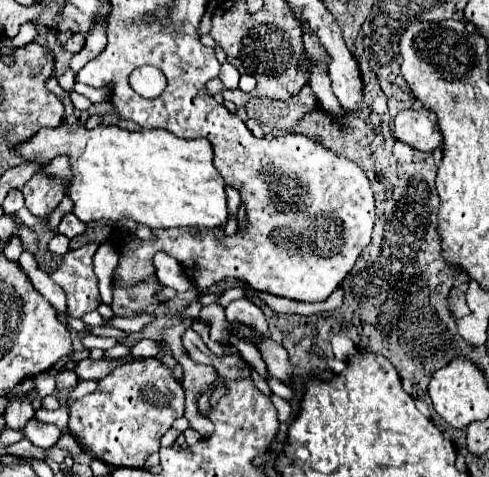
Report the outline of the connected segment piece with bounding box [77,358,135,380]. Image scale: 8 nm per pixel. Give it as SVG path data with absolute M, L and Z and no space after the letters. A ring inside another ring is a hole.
M117 358L117 360L97 360L97 362L93 362L93 360L79 360L77 362L77 374L79 374L79 378L81 380L93 380L93 378L103 378L109 370L113 370L115 366L121 366L121 364L125 364L125 362L131 362L131 360L135 360L135 358Z

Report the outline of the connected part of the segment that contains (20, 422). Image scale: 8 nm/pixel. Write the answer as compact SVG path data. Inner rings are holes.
M25 378L23 382L19 382L15 388L13 388L13 398L9 400L11 406L7 406L7 412L3 414L5 416L5 424L11 428L11 430L21 430L29 418L33 418L35 410L31 406L31 400L27 400L29 396L29 390L33 390L35 382L33 378Z

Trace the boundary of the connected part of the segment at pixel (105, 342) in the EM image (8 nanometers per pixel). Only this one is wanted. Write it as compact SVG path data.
M87 334L81 338L81 346L85 350L93 350L93 348L101 348L101 350L107 350L115 344L113 338L103 338L103 336L95 336L95 334Z

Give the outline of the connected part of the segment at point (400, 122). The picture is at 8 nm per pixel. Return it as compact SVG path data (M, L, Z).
M409 108L399 112L395 116L395 136L397 140L421 152L433 152L437 148L443 148L443 138L437 130L435 116L425 108Z

